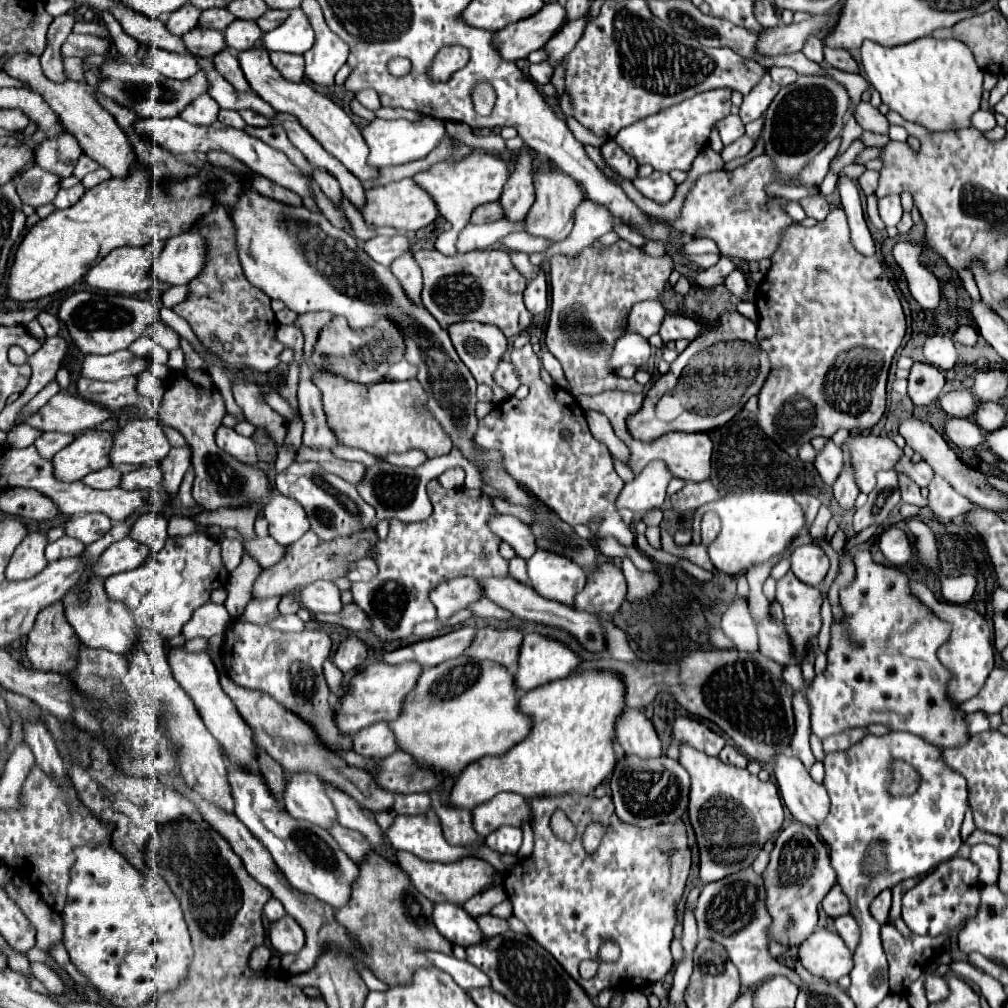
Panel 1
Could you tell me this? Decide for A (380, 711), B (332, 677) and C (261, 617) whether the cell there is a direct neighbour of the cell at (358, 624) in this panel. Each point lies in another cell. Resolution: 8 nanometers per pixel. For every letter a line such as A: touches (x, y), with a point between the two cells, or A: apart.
A: apart
B: apart
C: apart

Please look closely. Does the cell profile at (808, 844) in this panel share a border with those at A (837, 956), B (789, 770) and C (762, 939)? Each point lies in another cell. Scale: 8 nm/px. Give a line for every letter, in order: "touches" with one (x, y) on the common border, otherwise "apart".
A: touches (802, 943)
B: touches (804, 824)
C: touches (766, 906)

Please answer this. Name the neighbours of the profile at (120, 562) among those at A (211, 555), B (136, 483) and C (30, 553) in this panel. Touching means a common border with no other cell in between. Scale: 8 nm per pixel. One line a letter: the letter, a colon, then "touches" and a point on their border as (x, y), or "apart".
A: touches (128, 569)
B: apart
C: apart

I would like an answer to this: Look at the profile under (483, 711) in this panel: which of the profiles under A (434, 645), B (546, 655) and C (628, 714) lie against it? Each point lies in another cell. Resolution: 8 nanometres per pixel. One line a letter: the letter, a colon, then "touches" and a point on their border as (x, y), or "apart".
A: touches (444, 661)
B: touches (514, 684)
C: apart

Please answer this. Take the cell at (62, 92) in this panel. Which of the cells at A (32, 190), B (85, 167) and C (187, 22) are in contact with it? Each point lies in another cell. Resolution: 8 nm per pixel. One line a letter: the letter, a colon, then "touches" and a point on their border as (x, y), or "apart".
A: apart
B: touches (92, 158)
C: apart

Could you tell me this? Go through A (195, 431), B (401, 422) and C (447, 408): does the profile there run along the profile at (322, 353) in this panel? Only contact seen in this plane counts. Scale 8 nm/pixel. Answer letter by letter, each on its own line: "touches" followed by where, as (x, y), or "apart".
A: apart
B: touches (347, 378)
C: touches (373, 324)

